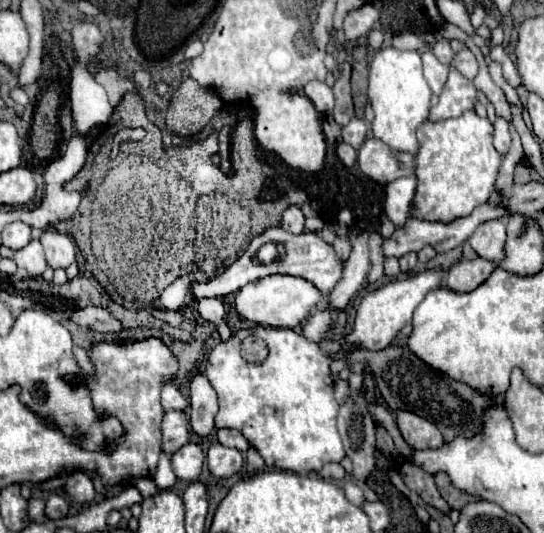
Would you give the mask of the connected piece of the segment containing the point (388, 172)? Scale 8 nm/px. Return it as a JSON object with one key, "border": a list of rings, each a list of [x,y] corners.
{"border":[[[374,137],[366,139],[364,145],[358,149],[358,165],[364,175],[378,183],[390,183],[412,173],[412,157],[406,157],[404,165],[398,165],[388,147]]]}

